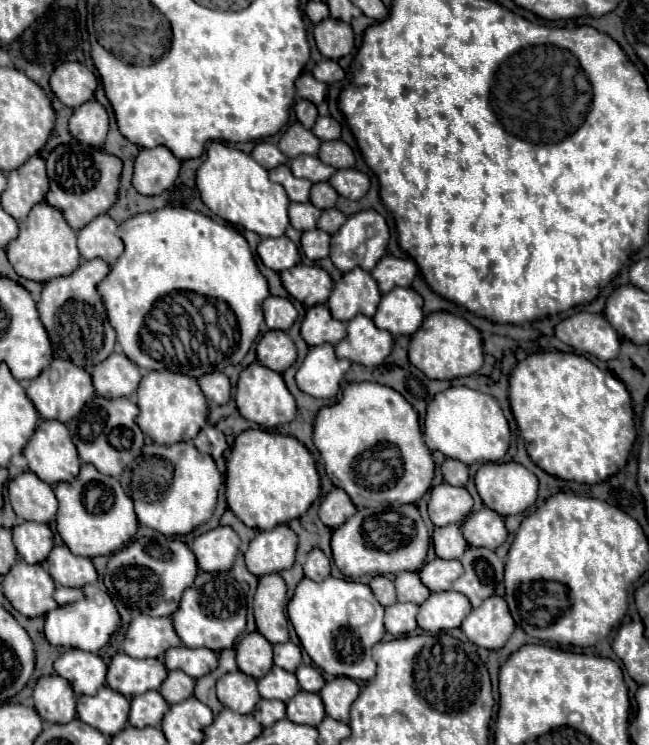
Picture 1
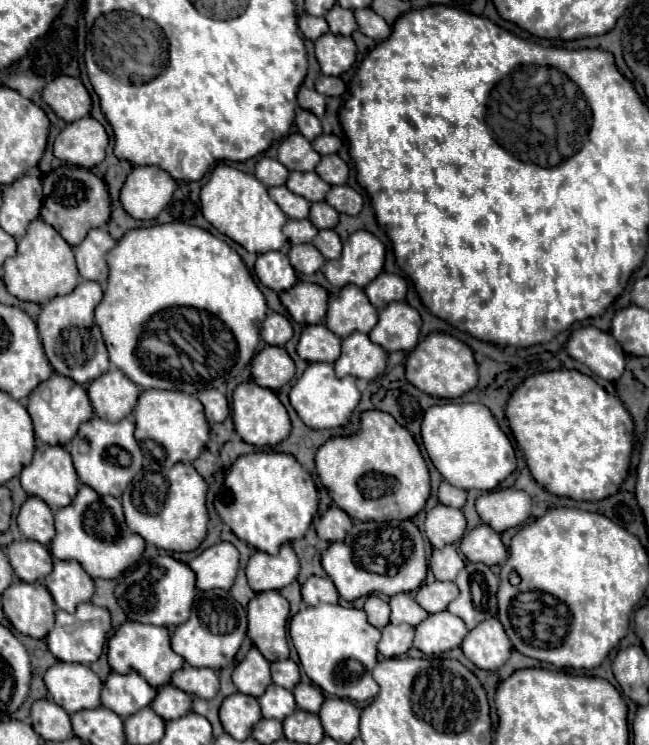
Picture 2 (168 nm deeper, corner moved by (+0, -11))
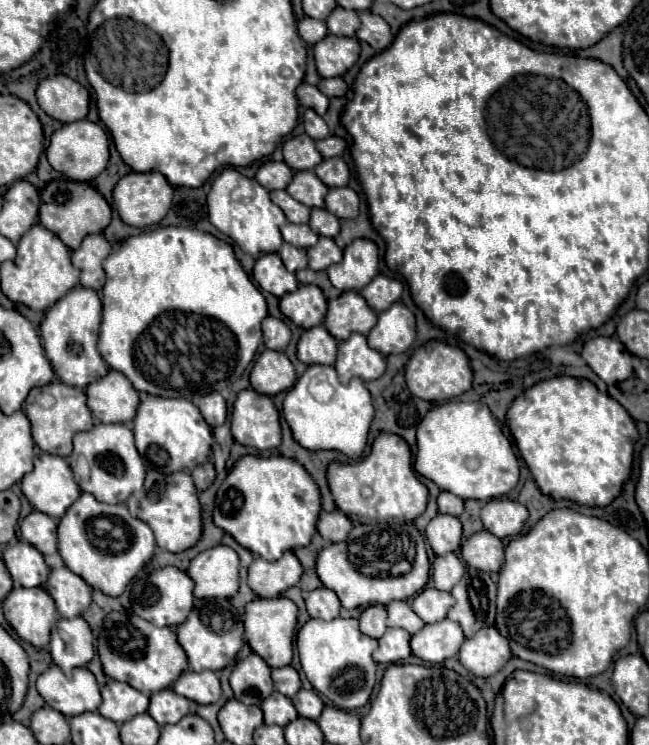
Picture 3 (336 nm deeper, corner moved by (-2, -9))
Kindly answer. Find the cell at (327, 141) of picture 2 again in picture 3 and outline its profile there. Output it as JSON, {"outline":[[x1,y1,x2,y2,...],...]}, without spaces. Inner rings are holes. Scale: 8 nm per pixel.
{"outline":[[329,136,317,142,317,150,323,158,333,158,333,156,341,156,345,150,345,140,337,138,337,136]]}

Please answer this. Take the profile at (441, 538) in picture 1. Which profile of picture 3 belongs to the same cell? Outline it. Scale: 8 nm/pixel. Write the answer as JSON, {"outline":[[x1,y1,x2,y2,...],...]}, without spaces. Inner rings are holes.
{"outline":[[453,552,445,554,445,556,437,556,437,560,433,562,435,588,449,592,459,582,463,572,465,572,465,566,461,564,461,560]]}

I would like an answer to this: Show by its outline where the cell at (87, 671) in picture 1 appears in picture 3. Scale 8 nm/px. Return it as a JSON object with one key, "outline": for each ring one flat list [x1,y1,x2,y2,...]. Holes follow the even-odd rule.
{"outline":[[51,664,49,670,43,672,37,678,37,690,39,690,39,694,43,696,43,700,49,708,61,712,67,718,71,718,75,714,83,714,83,712,93,712,101,704,101,694,99,694,97,680,87,668,75,668,71,672,71,676,65,676,55,664]]}

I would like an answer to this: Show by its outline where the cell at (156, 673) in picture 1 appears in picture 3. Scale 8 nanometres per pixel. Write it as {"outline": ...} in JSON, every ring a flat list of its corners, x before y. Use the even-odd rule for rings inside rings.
{"outline":[[109,680,101,688,103,702,99,706,99,714,107,720,113,720,115,724,123,724,131,720,137,714,143,714,149,706,149,696,139,694,135,688]]}

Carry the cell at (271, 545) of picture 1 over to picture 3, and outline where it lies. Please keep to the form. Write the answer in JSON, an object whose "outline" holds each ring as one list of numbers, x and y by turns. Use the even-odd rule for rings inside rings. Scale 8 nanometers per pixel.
{"outline":[[293,552,283,554,277,562,257,558,249,566,249,586,259,598,277,598,283,596,285,590,297,586,301,574,301,562]]}

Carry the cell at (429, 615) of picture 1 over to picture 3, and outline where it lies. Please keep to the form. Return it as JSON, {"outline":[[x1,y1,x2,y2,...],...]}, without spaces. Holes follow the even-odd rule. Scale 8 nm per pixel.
{"outline":[[443,620,423,626,419,634,411,636,411,652,429,664,441,664,447,658,457,656,459,646,463,644,463,630,457,622]]}

